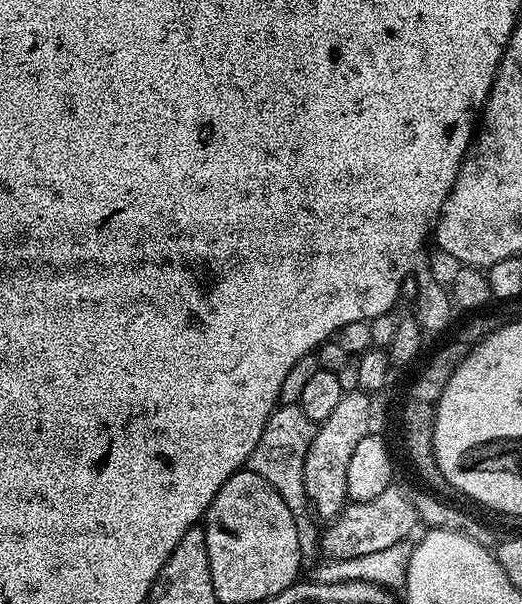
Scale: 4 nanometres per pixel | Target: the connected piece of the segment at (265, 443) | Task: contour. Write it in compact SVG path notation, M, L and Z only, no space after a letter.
M280 404L266 421L265 431L247 464L248 468L261 475L277 490L296 517L302 516L303 509L306 510L309 505L304 485L304 465L316 428L316 422L309 419L298 404Z

